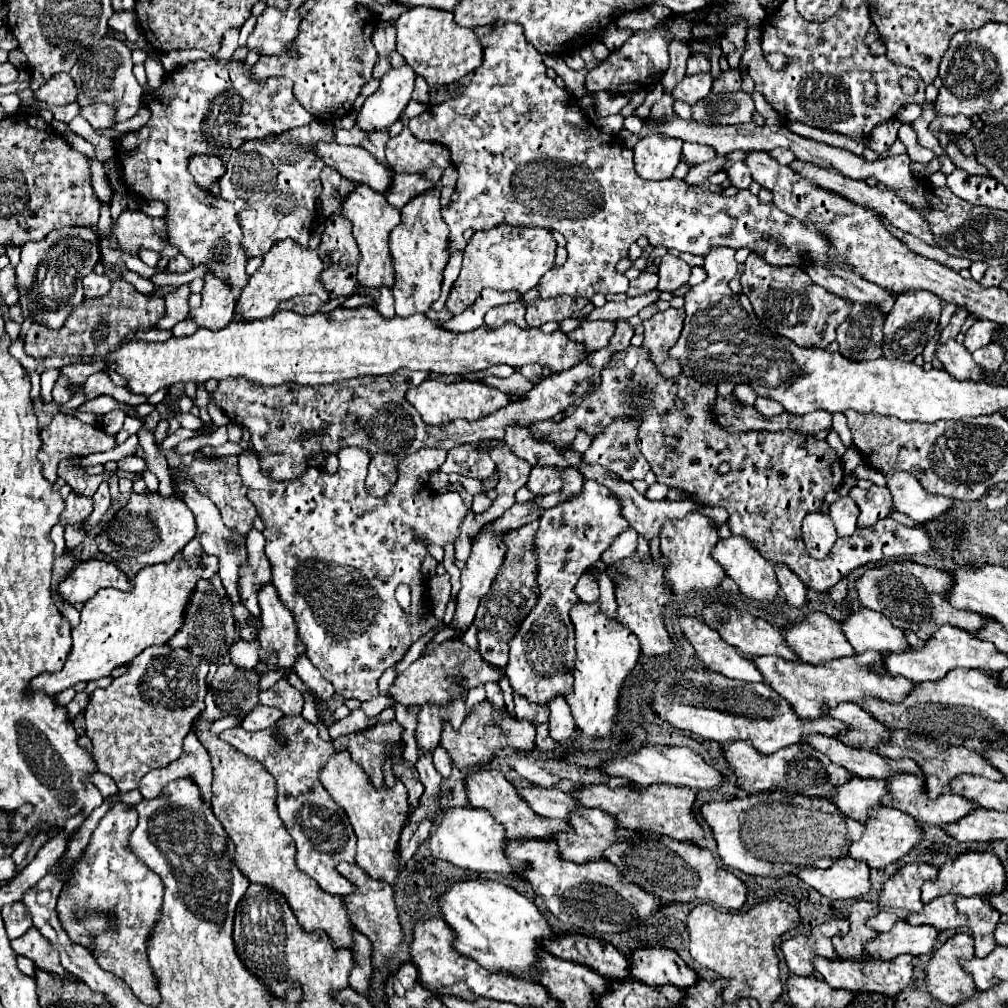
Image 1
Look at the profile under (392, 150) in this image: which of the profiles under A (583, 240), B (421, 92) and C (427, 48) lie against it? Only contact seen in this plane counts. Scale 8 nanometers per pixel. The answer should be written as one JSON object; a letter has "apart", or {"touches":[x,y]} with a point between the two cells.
{"A":{"touches":[431,142]},"B":"apart","C":"apart"}

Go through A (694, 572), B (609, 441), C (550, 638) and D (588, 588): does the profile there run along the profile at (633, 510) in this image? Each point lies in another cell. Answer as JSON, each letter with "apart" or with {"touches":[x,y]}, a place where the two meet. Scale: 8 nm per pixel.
{"A":{"touches":[675,520]},"B":{"touches":[604,467]},"C":{"touches":[614,494]},"D":"apart"}

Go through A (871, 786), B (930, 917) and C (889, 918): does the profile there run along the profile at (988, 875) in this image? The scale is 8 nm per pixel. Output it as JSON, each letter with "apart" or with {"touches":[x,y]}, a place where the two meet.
{"A":"apart","B":{"touches":[942,895]},"C":{"touches":[924,883]}}

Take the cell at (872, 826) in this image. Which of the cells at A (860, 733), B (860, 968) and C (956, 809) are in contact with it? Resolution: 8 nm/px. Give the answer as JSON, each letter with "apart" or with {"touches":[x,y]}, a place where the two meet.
{"A":"apart","B":"apart","C":{"touches":[901,811]}}

